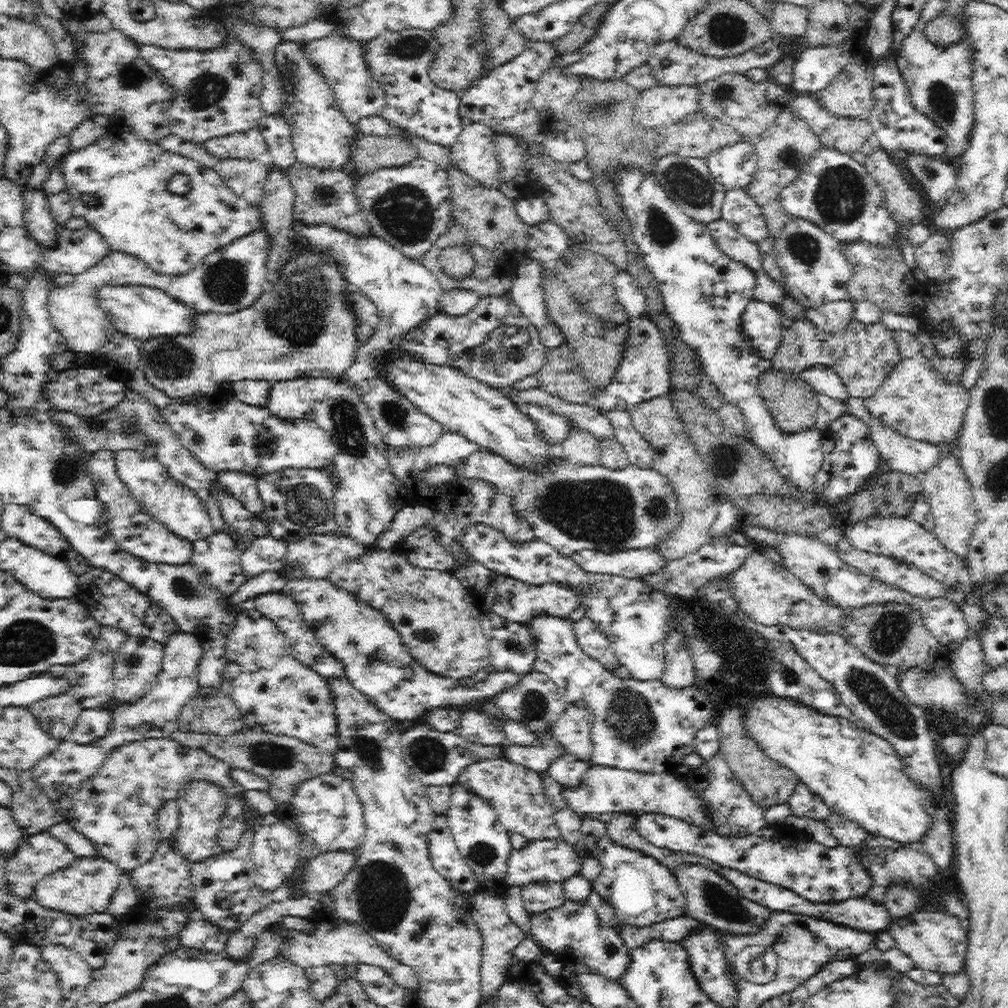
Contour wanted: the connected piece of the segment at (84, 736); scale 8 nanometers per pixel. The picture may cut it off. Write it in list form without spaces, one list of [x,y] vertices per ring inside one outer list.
[[[84,709],[77,718],[68,740],[86,744],[104,736],[112,724],[111,712],[105,709]]]

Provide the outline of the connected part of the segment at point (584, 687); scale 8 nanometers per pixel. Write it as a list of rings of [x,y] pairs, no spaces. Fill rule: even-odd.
[[[540,615],[531,620],[529,627],[535,637],[539,638],[540,644],[540,656],[536,661],[535,671],[547,674],[570,705],[580,705],[582,709],[586,707],[592,716],[590,738],[593,751],[590,761],[594,765],[638,772],[664,772],[682,765],[684,757],[694,752],[694,735],[701,728],[708,726],[708,718],[712,714],[708,693],[704,693],[698,686],[676,691],[666,687],[658,678],[643,682],[625,673],[609,671],[580,649],[573,623],[569,618]]]

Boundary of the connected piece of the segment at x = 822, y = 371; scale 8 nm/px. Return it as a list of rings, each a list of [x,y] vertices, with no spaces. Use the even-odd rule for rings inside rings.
[[[817,365],[798,377],[812,386],[814,390],[820,391],[838,401],[846,401],[849,397],[840,376],[831,368]]]

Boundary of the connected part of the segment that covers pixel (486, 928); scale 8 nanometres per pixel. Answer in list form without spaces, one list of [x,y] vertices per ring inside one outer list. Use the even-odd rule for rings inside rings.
[[[477,894],[471,898],[471,916],[476,922],[479,931],[483,936],[483,964],[481,966],[482,976],[482,1005],[494,1002],[496,994],[505,984],[506,964],[514,955],[514,951],[522,941],[528,937],[528,931],[516,925],[508,915],[505,899],[491,894]]]

